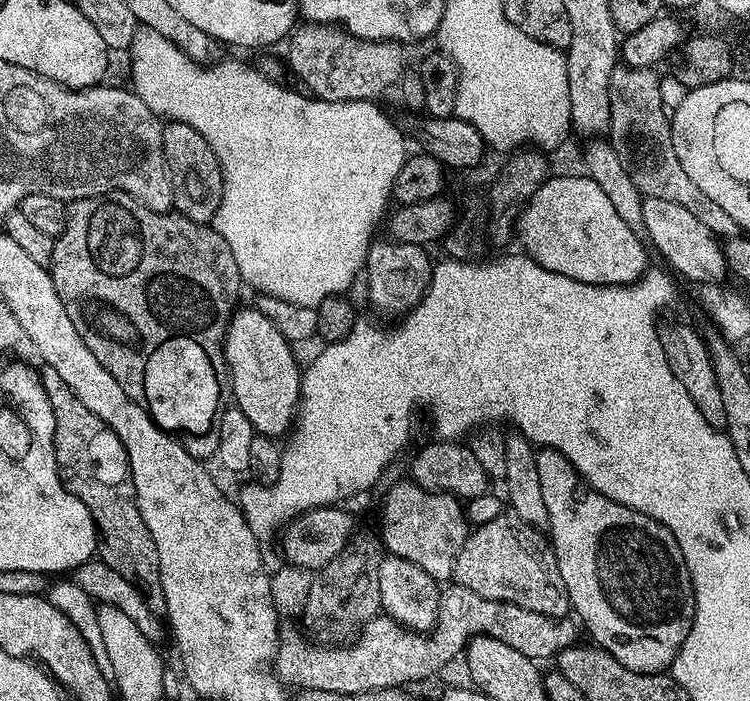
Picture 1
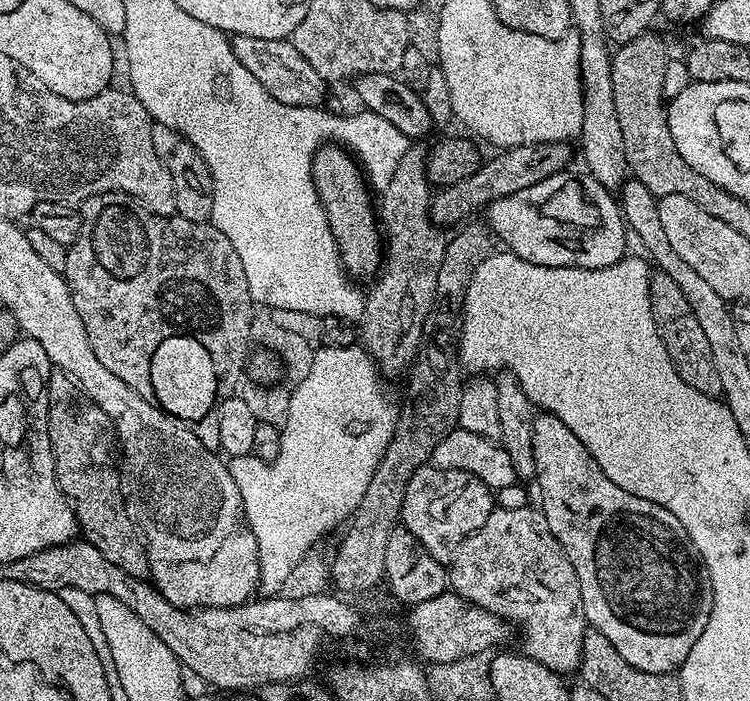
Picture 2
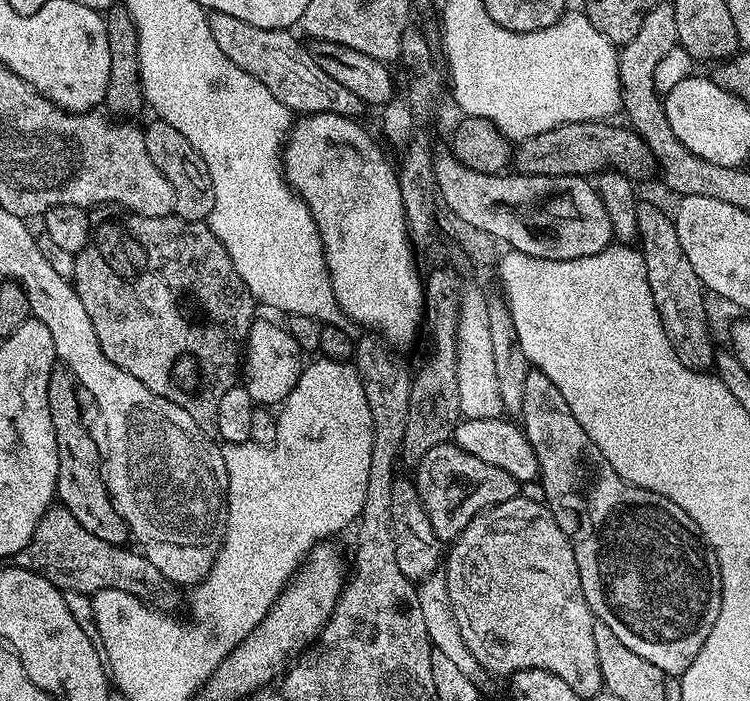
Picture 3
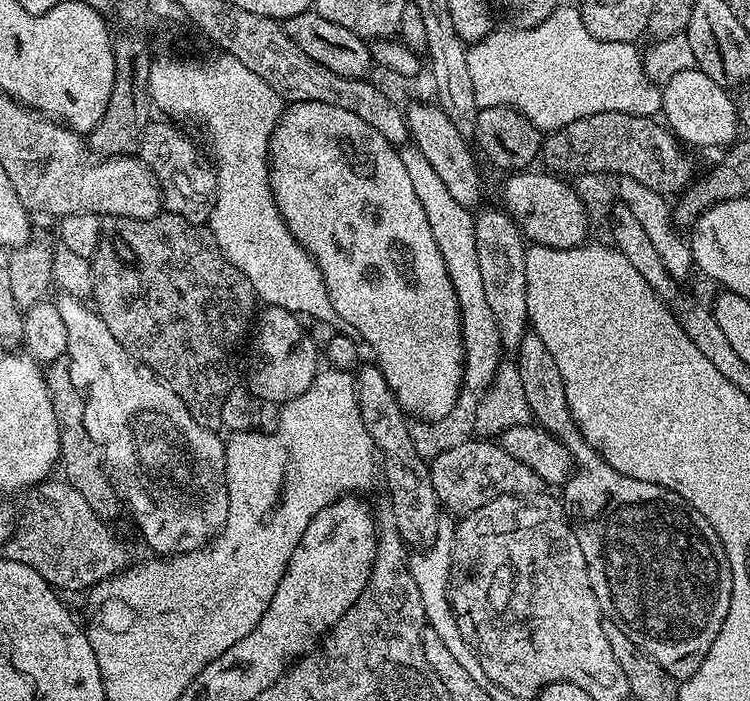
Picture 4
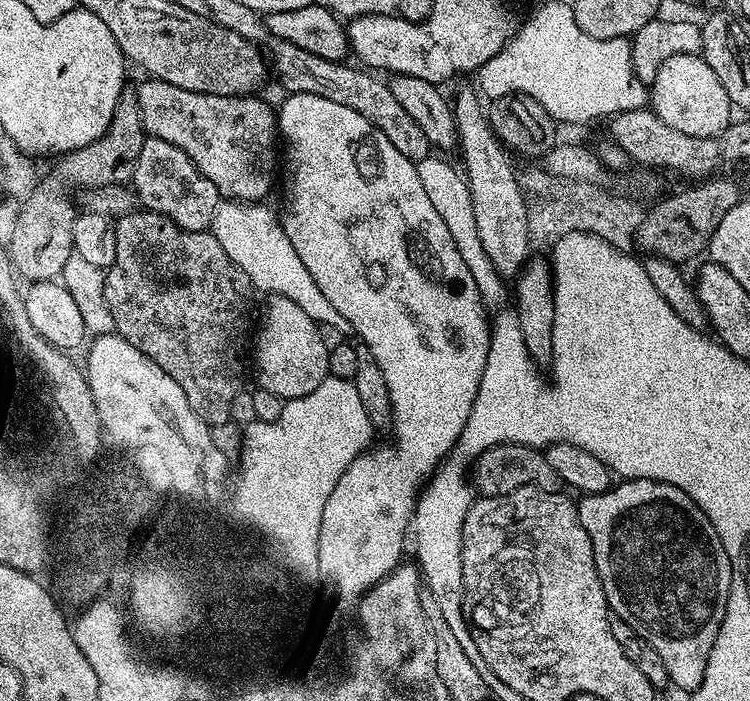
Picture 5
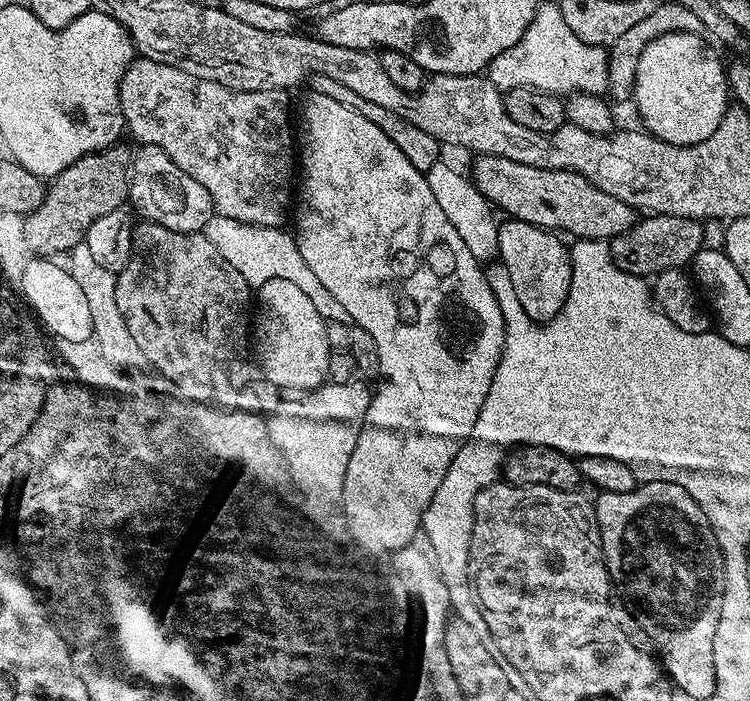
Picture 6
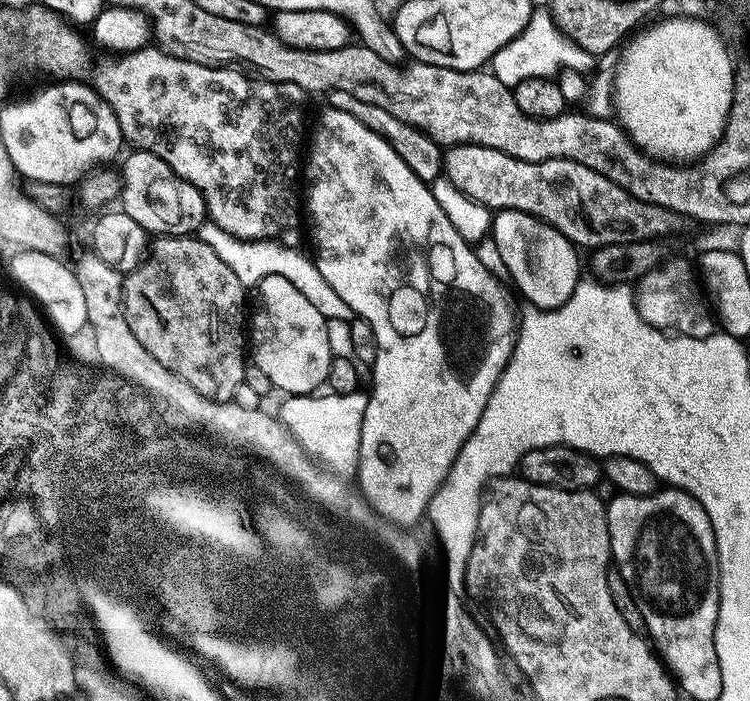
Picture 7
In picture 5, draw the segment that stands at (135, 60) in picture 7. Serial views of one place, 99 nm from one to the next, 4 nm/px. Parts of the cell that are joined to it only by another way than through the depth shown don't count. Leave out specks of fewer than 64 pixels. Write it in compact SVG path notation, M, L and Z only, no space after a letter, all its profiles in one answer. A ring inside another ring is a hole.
M144 78L136 88L136 97L145 133L178 146L201 174L214 182L221 197L232 202L269 199L272 183L278 180L278 116L267 100L254 94L215 96L182 90L182 86L155 78Z

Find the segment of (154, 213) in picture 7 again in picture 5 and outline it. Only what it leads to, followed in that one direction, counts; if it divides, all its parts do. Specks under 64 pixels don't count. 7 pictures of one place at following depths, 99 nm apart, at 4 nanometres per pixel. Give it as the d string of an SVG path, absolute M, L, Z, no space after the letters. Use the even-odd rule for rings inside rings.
M148 136L142 142L142 151L138 154L138 162L134 166L134 174L130 181L135 197L140 200L149 212L157 212L170 218L178 226L186 230L202 232L211 229L212 219L222 203L220 191L178 150L178 146L170 146L170 142L162 142L162 138Z

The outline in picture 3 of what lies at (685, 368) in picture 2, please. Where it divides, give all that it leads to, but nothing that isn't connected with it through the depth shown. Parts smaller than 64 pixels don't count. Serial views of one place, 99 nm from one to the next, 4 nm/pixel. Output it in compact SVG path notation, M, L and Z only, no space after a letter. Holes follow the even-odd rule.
M645 201L639 203L637 241L643 254L655 309L658 310L666 337L678 354L678 360L687 368L709 371L715 363L716 346L713 346L708 336L704 304L706 292L678 242L675 221L654 205Z

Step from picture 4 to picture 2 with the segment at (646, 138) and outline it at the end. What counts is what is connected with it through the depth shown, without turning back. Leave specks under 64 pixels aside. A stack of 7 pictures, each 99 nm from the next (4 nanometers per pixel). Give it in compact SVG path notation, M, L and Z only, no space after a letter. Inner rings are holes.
M559 140L558 142L538 142L537 144L523 144L513 148L497 151L481 163L480 168L470 178L462 178L462 182L445 184L432 197L432 220L437 226L456 224L467 221L476 212L485 209L489 202L500 196L509 196L518 190L526 190L526 186L534 186L534 182L542 182L542 178L552 176L556 172L565 171L574 156L571 143Z

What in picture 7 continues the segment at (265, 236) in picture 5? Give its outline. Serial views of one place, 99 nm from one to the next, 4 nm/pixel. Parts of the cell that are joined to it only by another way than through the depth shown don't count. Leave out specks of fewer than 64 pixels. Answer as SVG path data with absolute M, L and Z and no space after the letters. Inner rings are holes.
M205 222L198 235L202 242L206 242L206 246L210 246L210 250L214 250L214 254L218 254L218 258L222 258L222 262L226 262L226 266L230 266L230 270L234 270L234 274L238 274L238 282L245 286L259 286L262 278L278 274L278 278L290 278L291 284L310 301L310 306L314 306L314 310L318 310L318 314L322 314L325 320L353 319L354 313L350 306L346 306L346 302L342 302L342 298L338 298L338 293L330 287L330 282L326 282L326 278L318 274L315 259L308 257L307 260L298 249L287 248L284 245L287 243L280 240L243 240L234 234L226 234L222 226L211 222Z

